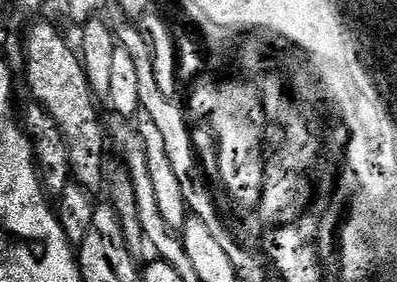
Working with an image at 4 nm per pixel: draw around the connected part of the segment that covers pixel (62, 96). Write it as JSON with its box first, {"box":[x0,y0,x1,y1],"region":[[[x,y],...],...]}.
{"box":[22,19,108,191],"region":[[[38,19],[24,33],[22,51],[24,54],[24,74],[30,84],[30,93],[35,102],[52,115],[56,127],[66,144],[70,171],[73,180],[87,191],[95,191],[102,185],[102,160],[108,149],[108,135],[102,131],[98,111],[94,107],[96,98],[90,89],[88,75],[82,66],[82,58],[58,34],[58,29],[48,22]]]}

